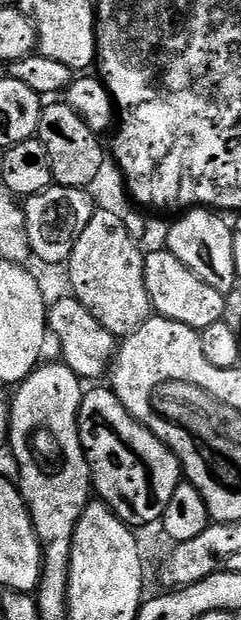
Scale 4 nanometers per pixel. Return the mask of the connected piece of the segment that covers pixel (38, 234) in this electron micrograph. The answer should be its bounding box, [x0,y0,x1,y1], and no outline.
[24,186,95,265]

